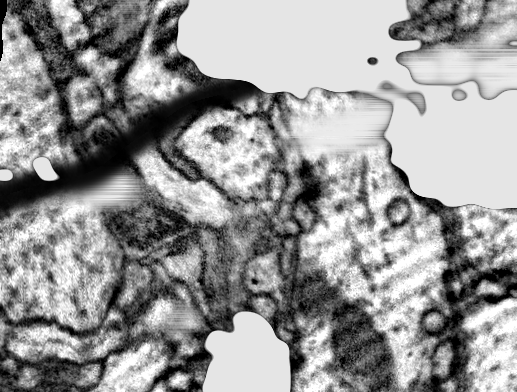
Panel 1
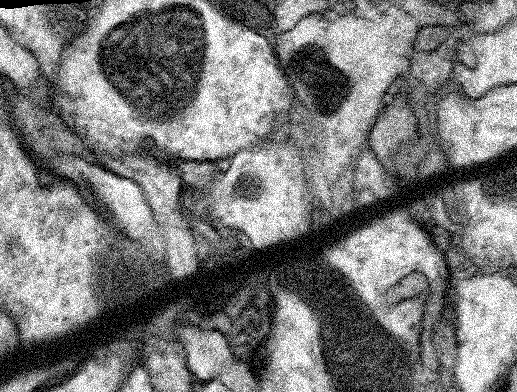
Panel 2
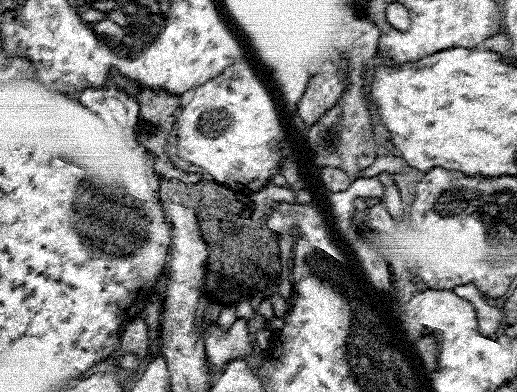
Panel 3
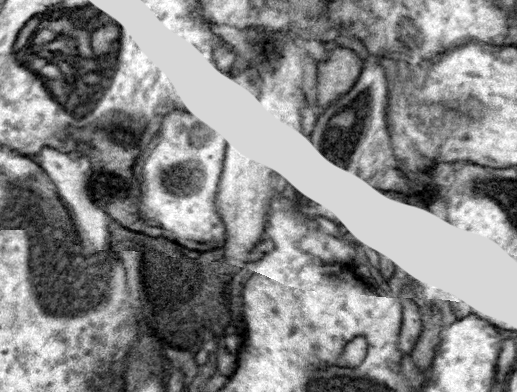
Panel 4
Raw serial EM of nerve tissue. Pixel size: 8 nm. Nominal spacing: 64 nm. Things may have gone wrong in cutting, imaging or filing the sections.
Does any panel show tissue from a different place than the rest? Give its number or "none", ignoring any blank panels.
none

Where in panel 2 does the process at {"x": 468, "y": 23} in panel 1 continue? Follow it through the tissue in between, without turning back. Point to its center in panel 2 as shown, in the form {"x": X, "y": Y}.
{"x": 432, "y": 69}

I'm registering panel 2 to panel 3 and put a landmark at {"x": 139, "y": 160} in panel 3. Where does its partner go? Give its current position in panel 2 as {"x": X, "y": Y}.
{"x": 181, "y": 224}

